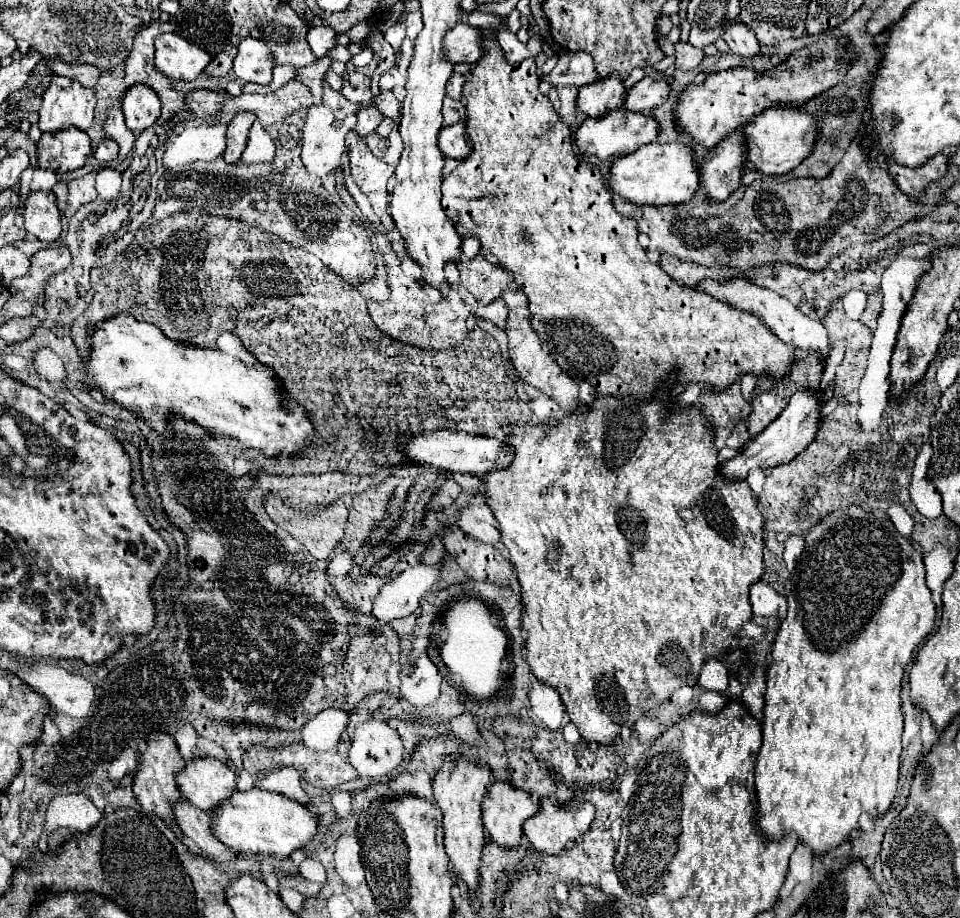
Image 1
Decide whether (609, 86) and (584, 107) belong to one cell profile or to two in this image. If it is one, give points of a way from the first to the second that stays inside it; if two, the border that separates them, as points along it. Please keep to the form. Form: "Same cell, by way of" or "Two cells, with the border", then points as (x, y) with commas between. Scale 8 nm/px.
Same cell, by way of (597, 101)

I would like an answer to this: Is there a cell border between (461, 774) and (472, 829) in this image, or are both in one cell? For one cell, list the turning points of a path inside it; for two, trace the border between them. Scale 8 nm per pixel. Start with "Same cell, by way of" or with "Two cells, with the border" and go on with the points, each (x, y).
Same cell, by way of (467, 802)

